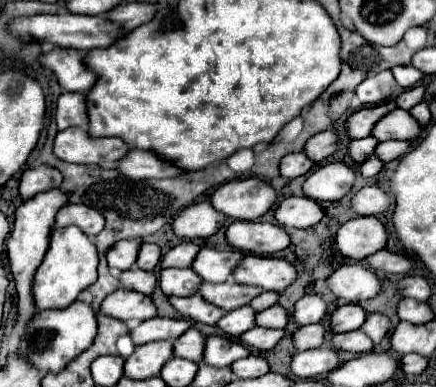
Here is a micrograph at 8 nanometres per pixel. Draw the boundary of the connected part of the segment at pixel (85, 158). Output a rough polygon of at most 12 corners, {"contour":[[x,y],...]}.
{"contour":[[80,127],[54,139],[68,163],[104,165],[124,157],[122,139],[90,139]]}

